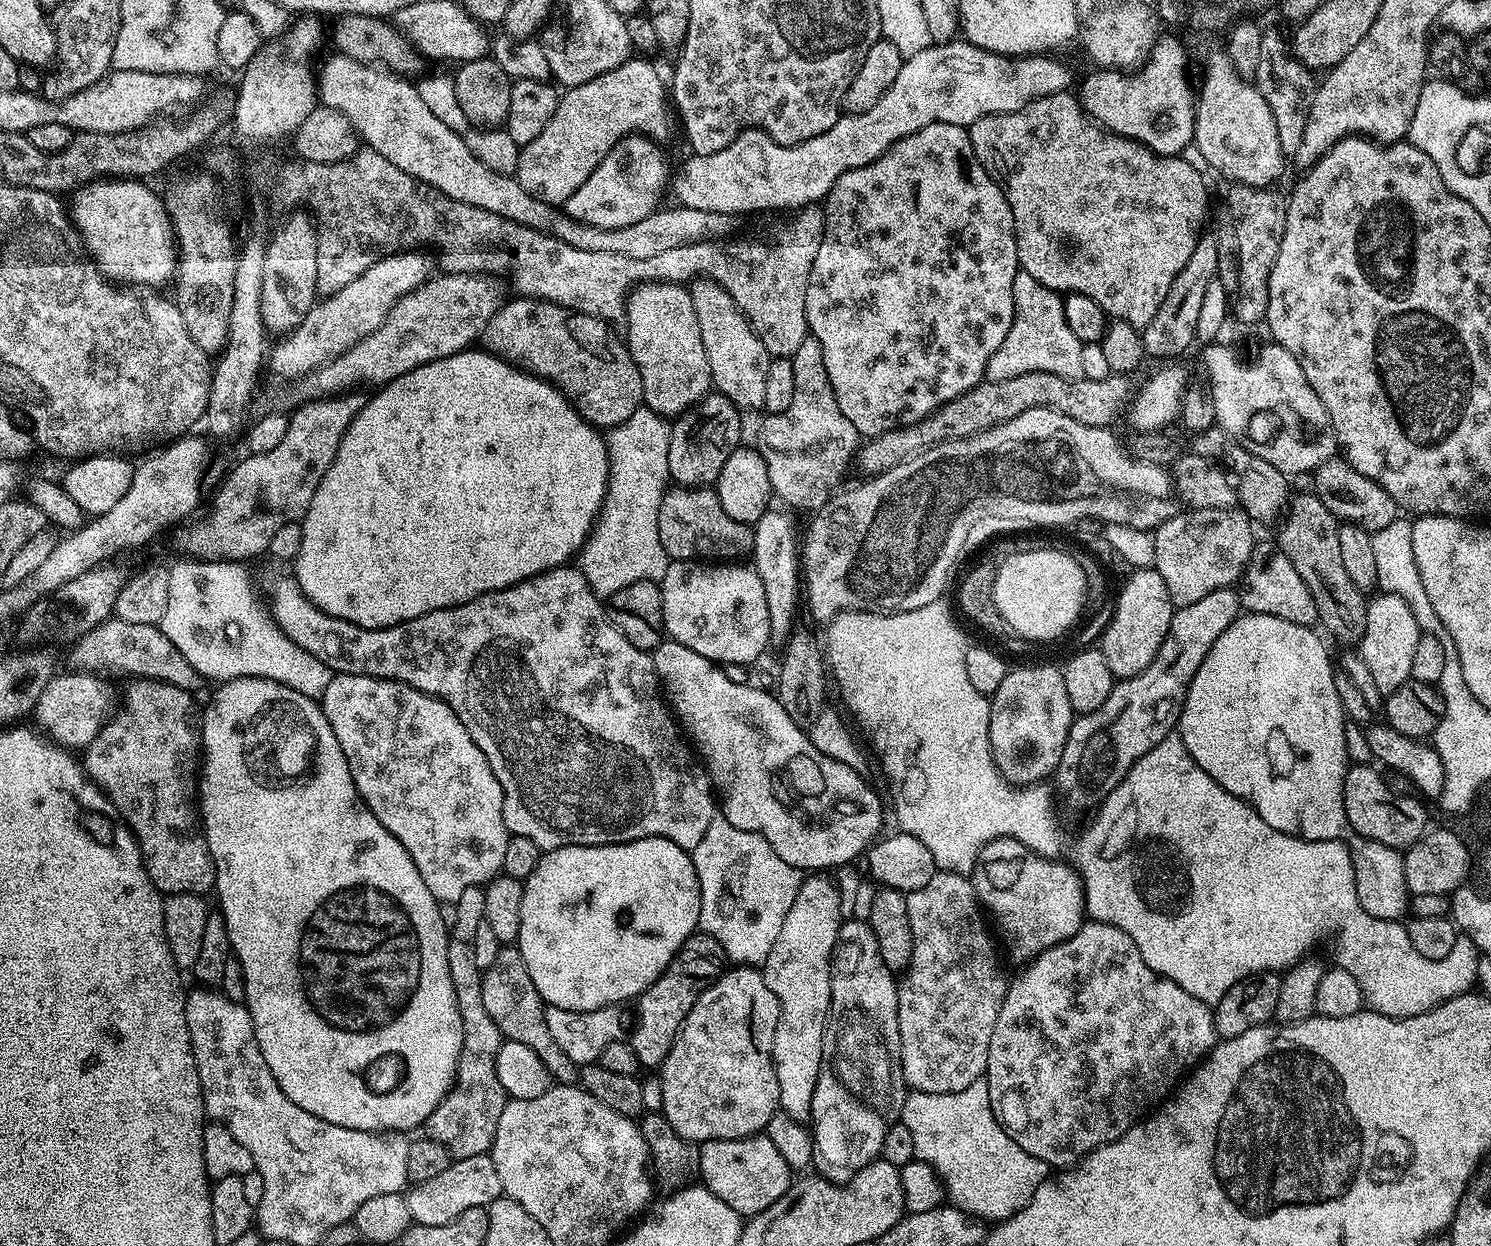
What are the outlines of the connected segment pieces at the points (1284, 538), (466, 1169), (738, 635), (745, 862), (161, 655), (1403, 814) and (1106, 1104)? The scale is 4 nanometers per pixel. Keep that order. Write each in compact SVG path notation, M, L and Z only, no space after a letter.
M1311 491L1295 496L1287 501L1286 511L1279 521L1278 543L1282 554L1290 558L1290 566L1298 570L1298 578L1302 578L1306 590L1310 590L1319 623L1324 623L1323 631L1348 644L1344 646L1359 645L1366 628L1368 600L1362 589L1354 586L1346 565L1342 563L1338 547L1340 524L1335 514L1326 510L1326 506Z
M488 1154L453 1159L452 1164L442 1170L442 1174L427 1182L412 1184L406 1192L412 1223L422 1226L442 1226L445 1222L458 1218L462 1210L487 1208L501 1194L502 1182L498 1179L498 1170Z
M692 560L669 561L666 574L660 581L665 633L671 639L678 641L680 645L686 646L687 649L694 650L695 653L702 654L703 657L715 664L740 663L748 666L752 664L752 661L758 659L760 654L765 650L768 642L772 640L772 635L769 630L769 610L766 606L766 592L765 587L762 586L762 580L758 578L755 567L742 565L743 564L707 564L703 561Z
M723 814L716 815L714 822L710 822L706 834L702 834L702 842L691 849L690 855L700 883L699 931L714 938L733 965L762 966L774 946L774 941L778 939L778 933L782 931L786 914L790 914L790 906L794 906L794 898L798 898L798 890L806 878L805 873L790 866L790 862L778 858L778 854L774 854L774 846L770 846L766 838L756 832L730 826Z
M109 618L102 621L98 626L94 626L88 632L79 637L80 641L68 652L67 667L71 671L87 672L95 674L101 678L113 678L112 676L132 676L136 680L151 680L161 684L173 684L179 688L189 690L195 689L196 682L201 681L200 673L178 654L176 647L168 641L162 634L162 630L155 624L143 624L142 622L122 622L115 618Z
M1352 764L1349 767L1344 779L1342 810L1357 834L1385 846L1407 850L1420 841L1429 827L1428 816L1414 797L1391 792L1387 782L1374 769L1372 764Z
M1097 920L1085 922L1070 938L1035 953L1031 959L1032 961L1016 977L1013 975L1009 979L1008 989L998 1010L998 1022L994 1022L994 1034L990 1034L990 1054L986 1073L990 1106L996 1121L1008 1129L1014 1142L1018 1142L1018 1146L1022 1146L1026 1154L1046 1162L1053 1169L1067 1170L1078 1165L1094 1149L1122 1138L1126 1130L1145 1119L1181 1083L1185 1073L1195 1069L1196 1065L1216 1047L1216 1023L1212 1017L1213 1009L1209 1005L1194 998L1194 994L1186 994L1186 990L1182 990L1178 982L1170 982L1170 978L1159 976L1154 970L1150 970L1150 966L1142 962L1142 954L1138 954L1134 938L1118 930L1118 926L1110 926Z

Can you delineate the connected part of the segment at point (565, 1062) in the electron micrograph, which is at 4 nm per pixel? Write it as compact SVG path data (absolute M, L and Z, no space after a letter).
M501 947L494 966L483 971L482 1003L486 1005L490 1018L494 1018L494 1026L498 1026L501 1037L504 1040L522 1042L522 1046L530 1046L530 1050L542 1060L542 1066L556 1084L575 1085L579 1081L579 1067L570 1062L566 1054L562 1054L562 1049L554 1043L550 1029L546 1027L546 1005L538 994L538 986L534 986L534 978L530 978L530 970L526 970L526 962L519 947Z

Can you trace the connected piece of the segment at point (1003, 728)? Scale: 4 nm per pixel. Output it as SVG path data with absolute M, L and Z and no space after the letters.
M1048 664L1041 668L1013 667L1006 678L1002 678L1002 686L998 686L996 693L990 697L990 703L990 744L992 757L1000 772L1018 786L1035 784L1051 777L1062 758L1062 750L1066 746L1066 738L1074 719L1070 698L1066 698L1063 671L1059 667L1051 668Z

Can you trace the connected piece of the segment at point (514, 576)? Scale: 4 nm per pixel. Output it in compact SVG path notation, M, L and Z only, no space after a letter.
M465 350L447 356L446 358L438 358L431 360L428 364L418 366L414 370L410 370L406 374L402 374L398 378L394 378L389 384L383 385L379 389L377 396L368 396L366 403L362 406L362 410L350 422L350 426L346 430L346 434L342 438L342 442L338 446L338 454L334 458L334 462L330 466L330 470L326 472L322 478L322 482L318 486L318 490L314 494L314 498L310 502L308 512L302 521L302 550L296 555L294 561L294 579L298 582L298 586L306 594L306 598L310 598L310 602L314 602L314 606L318 606L326 614L330 614L334 618L342 618L346 622L354 622L363 628L389 628L395 624L401 624L407 620L418 618L422 614L430 614L434 610L442 610L443 608L453 608L459 604L470 602L474 598L478 598L487 592L497 592L503 588L514 586L518 582L528 580L532 576L540 576L543 572L549 572L552 568L562 568L569 563L568 560L577 555L587 544L589 537L592 535L593 529L596 527L601 509L604 507L605 497L608 495L608 472L610 469L610 457L608 455L608 446L605 437L602 435L601 429L595 424L586 420L581 412L572 406L572 401L565 398L555 386L549 384L546 380L541 380L539 376L524 371L514 364L509 364L507 360L503 360L500 356L494 356L487 350Z

